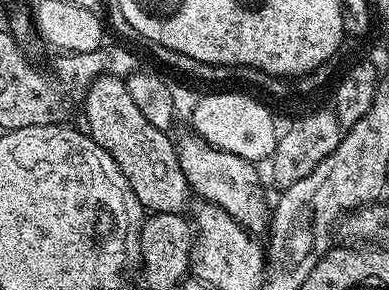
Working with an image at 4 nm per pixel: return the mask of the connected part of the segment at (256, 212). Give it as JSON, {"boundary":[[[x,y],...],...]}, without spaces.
{"boundary":[[[189,135],[177,146],[178,162],[184,171],[191,190],[198,193],[215,209],[222,209],[251,235],[265,234],[272,218],[271,202],[266,202],[266,189],[262,186],[259,166],[240,155],[214,149],[197,135]]]}

